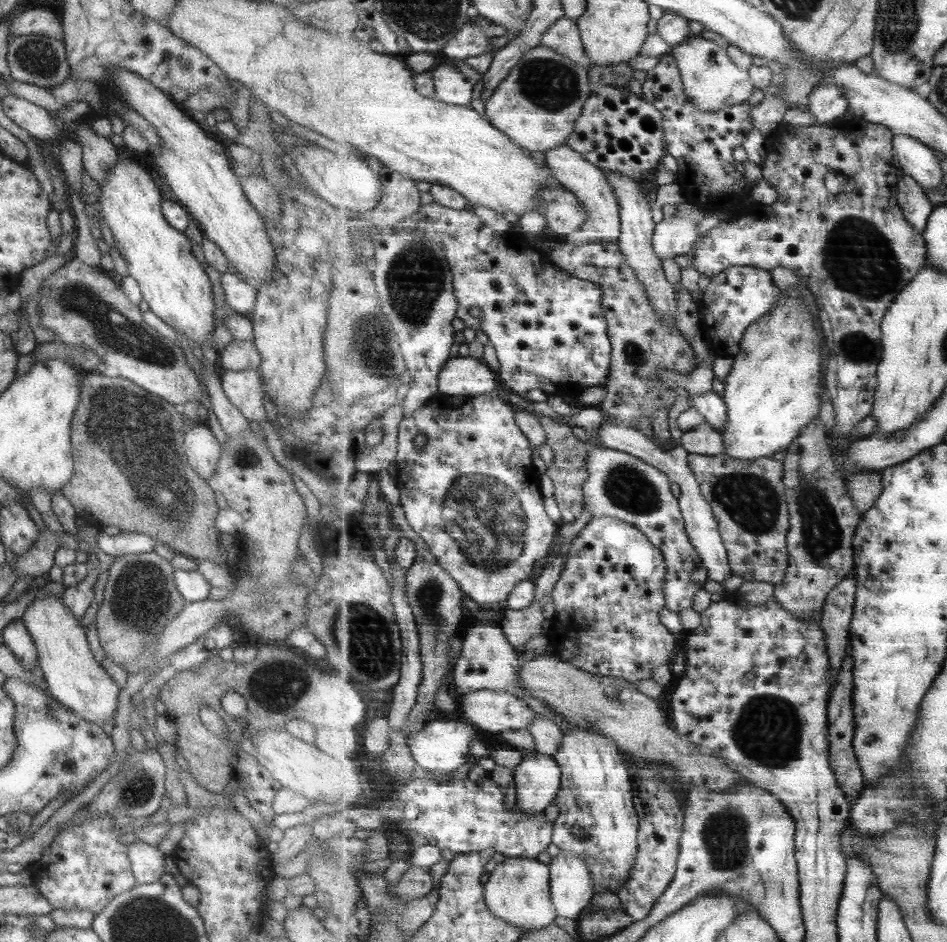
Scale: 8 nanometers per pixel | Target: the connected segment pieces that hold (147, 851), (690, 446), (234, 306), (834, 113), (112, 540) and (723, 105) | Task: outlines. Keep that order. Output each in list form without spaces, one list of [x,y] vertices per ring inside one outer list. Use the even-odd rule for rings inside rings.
[[[136,841],[128,844],[127,854],[130,869],[137,884],[155,882],[164,873],[163,859],[165,856],[156,846]]]
[[[705,422],[697,428],[684,432],[681,444],[689,454],[703,454],[706,456],[720,456],[726,452],[726,442],[723,434]]]
[[[231,269],[220,273],[220,285],[224,302],[233,312],[248,315],[253,310],[257,289],[245,282],[240,275]]]
[[[819,85],[811,93],[809,113],[817,118],[817,125],[829,125],[850,111],[845,90],[837,85]]]
[[[99,530],[96,537],[95,546],[105,554],[114,557],[153,551],[153,546],[157,544],[157,541],[153,541],[145,534],[125,533],[124,531],[115,536],[105,536]]]
[[[657,32],[649,36],[643,51],[641,51],[641,56],[671,54],[675,57],[679,62],[686,93],[701,112],[719,112],[719,110],[725,110],[749,100],[749,96],[753,94],[753,88],[756,87],[753,84],[750,71],[749,69],[739,68],[731,60],[731,56],[727,54],[725,47],[698,36],[691,37],[682,45],[672,48],[671,44],[665,42],[659,35]]]

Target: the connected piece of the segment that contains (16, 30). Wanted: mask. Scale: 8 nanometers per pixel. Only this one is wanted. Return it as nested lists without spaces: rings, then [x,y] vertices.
[[[33,8],[21,12],[11,23],[7,38],[23,35],[41,35],[49,40],[63,41],[63,27],[58,13],[52,9]]]

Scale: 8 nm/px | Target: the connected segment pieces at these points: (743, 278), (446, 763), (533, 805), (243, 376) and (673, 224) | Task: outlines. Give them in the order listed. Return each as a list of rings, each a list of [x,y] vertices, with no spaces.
[[[731,266],[722,273],[712,276],[711,284],[700,294],[699,315],[702,334],[709,348],[713,348],[717,356],[735,357],[741,354],[740,344],[749,325],[761,320],[774,309],[774,302],[782,299],[782,290],[775,286],[770,271],[751,266]]]
[[[434,720],[426,723],[415,736],[407,738],[418,765],[433,774],[451,774],[471,760],[471,742],[477,738],[477,729],[469,720]]]
[[[527,751],[519,766],[513,770],[513,780],[518,806],[521,806],[526,814],[542,814],[558,797],[562,785],[562,767],[554,755]]]
[[[220,369],[219,377],[224,395],[248,421],[258,423],[265,420],[264,389],[257,370],[247,369],[233,372]]]
[[[669,214],[656,224],[653,241],[655,254],[661,261],[685,256],[694,250],[698,236],[697,223],[685,218],[675,219]]]

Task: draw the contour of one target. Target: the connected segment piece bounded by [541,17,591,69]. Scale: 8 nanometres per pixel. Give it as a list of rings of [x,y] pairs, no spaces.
[[[561,18],[551,29],[545,33],[541,46],[549,46],[567,56],[569,60],[591,68],[591,59],[587,57],[583,49],[583,38],[581,37],[578,22],[569,18]]]

